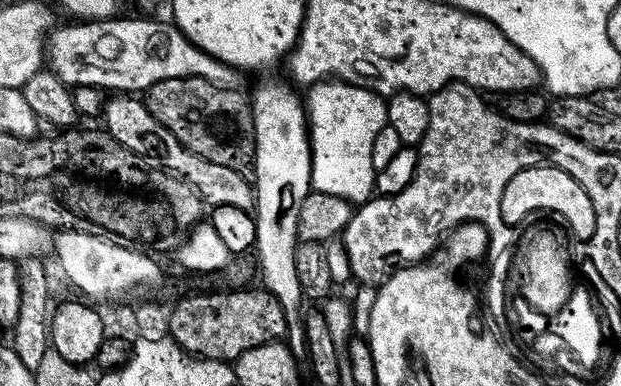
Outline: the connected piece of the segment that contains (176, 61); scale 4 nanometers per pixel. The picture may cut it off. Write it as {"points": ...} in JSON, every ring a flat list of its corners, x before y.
{"points":[[155,17,123,18,71,21,68,22,68,27,52,30,45,39,45,59,49,64,49,71,71,89,104,87,105,90,111,91,107,93,143,93,148,87,157,85,157,81,169,81,181,77,201,77,205,81,217,84,218,87,236,86,236,68,228,67,221,60,214,59,212,55,190,43,174,22,158,23,157,20,151,19]]}

